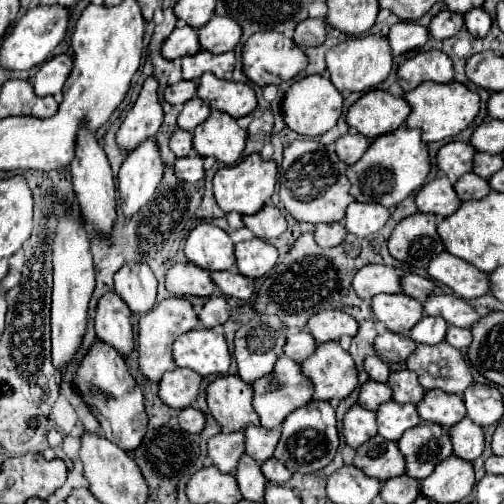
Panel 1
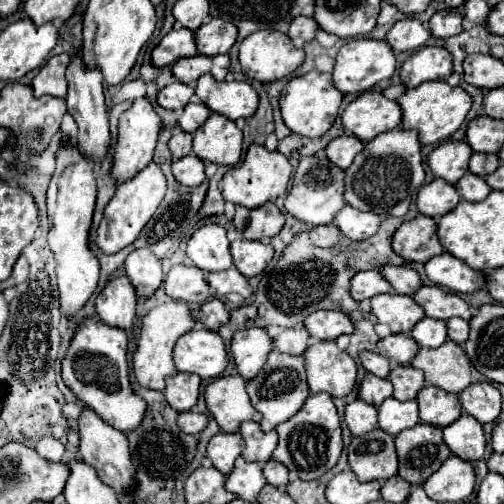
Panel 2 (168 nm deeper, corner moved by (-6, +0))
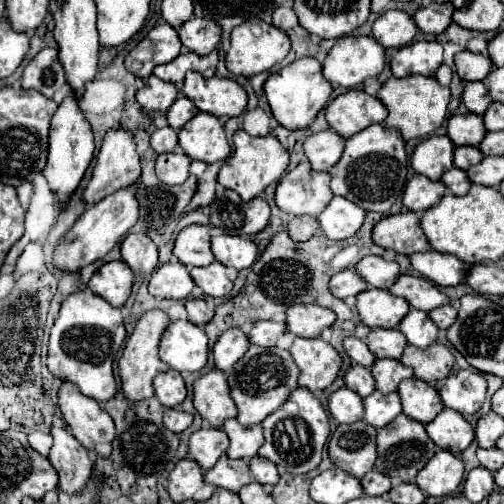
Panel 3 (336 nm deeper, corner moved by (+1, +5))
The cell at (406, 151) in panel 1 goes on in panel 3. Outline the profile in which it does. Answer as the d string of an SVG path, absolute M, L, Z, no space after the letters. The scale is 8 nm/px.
M369 125L345 143L339 163L331 169L331 191L341 195L365 211L387 215L393 203L403 195L407 183L407 151L401 133L385 129L383 125Z

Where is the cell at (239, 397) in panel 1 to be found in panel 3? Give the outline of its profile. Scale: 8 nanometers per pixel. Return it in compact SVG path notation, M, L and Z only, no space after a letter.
M219 369L195 379L193 405L199 415L217 429L225 423L225 419L237 417L237 405L233 405L229 383L225 381L225 373Z

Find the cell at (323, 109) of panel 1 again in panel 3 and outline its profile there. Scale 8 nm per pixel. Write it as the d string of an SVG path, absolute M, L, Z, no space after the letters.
M303 57L285 65L265 81L263 89L273 117L279 121L279 125L287 129L309 127L315 121L317 113L329 103L331 91L333 91L331 83L321 73L321 63L313 57Z

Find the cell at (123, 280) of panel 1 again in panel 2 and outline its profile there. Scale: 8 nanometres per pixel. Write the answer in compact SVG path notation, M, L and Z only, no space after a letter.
M138 248L130 252L124 266L138 296L150 298L164 280L160 258L156 258L150 248Z

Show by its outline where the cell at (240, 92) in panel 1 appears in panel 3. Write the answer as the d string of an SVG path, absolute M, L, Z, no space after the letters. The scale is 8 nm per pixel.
M189 71L183 93L197 109L215 117L237 117L247 107L247 91L237 81L225 77L205 79L197 71Z

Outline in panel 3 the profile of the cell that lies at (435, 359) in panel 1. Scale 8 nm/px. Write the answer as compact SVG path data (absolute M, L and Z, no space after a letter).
M441 343L429 345L427 349L415 349L413 345L407 345L401 363L413 367L415 377L427 383L441 381L441 377L449 377L449 373L455 371L453 353Z

